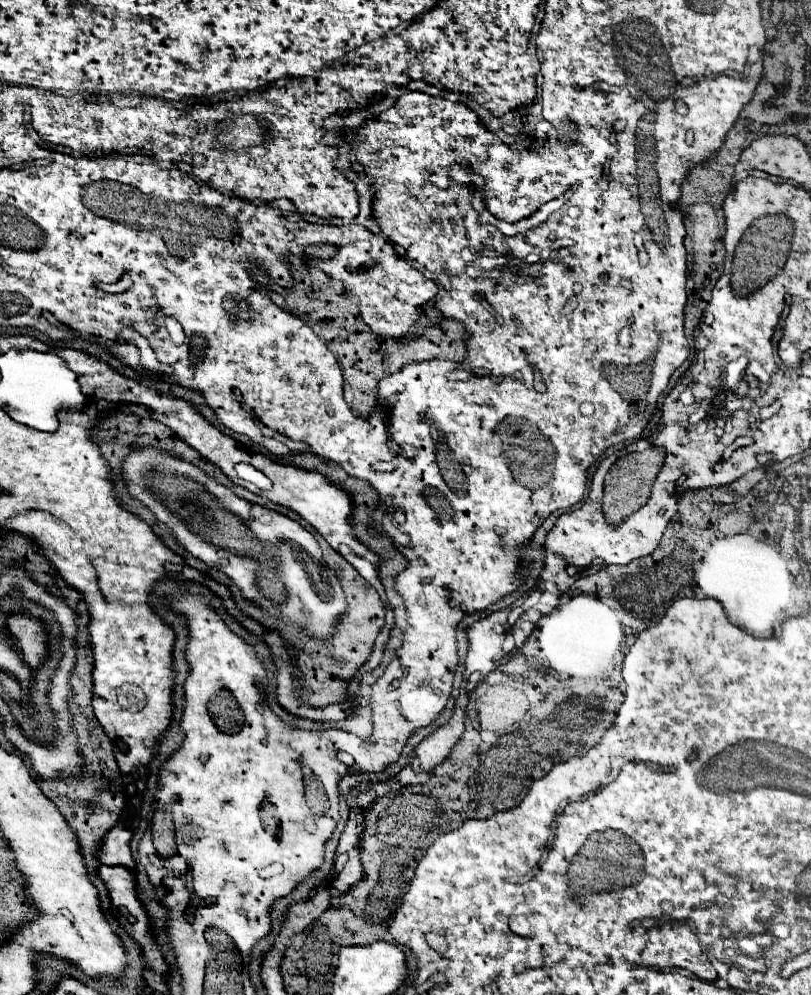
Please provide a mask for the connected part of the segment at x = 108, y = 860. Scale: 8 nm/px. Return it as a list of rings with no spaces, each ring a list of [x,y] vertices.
[[[113,831],[105,835],[105,847],[101,847],[99,863],[101,865],[125,865],[127,869],[135,869],[135,861],[131,849],[127,845],[113,845]]]

